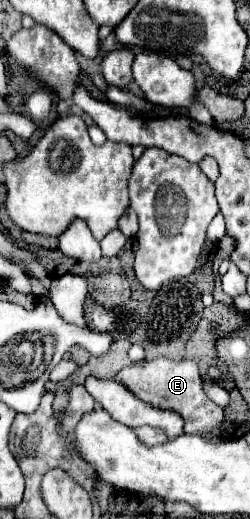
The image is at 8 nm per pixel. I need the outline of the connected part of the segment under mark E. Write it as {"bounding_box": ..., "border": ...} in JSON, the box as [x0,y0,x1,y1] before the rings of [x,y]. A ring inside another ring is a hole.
{"bounding_box":[116,358,224,440],"border":[[[156,358],[152,362],[146,362],[144,366],[134,364],[130,368],[124,368],[122,372],[118,372],[116,382],[124,382],[128,386],[128,390],[134,392],[136,396],[140,396],[140,400],[144,400],[146,404],[178,412],[186,422],[184,424],[186,434],[198,434],[208,440],[222,440],[224,410],[220,406],[216,406],[202,390],[200,372],[198,372],[196,362],[192,362],[192,360],[174,362],[168,358]]]}

